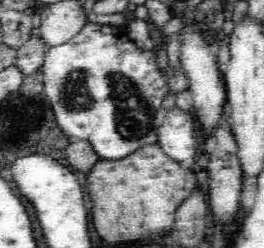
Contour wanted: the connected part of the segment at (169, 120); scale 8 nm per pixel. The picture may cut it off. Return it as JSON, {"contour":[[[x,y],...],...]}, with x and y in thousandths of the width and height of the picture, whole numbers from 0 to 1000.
{"contour":[[[663,435],[633,448],[598,516],[598,577],[621,617],[663,653],[693,653],[739,633],[746,565],[739,565],[735,484],[723,448]]]}

